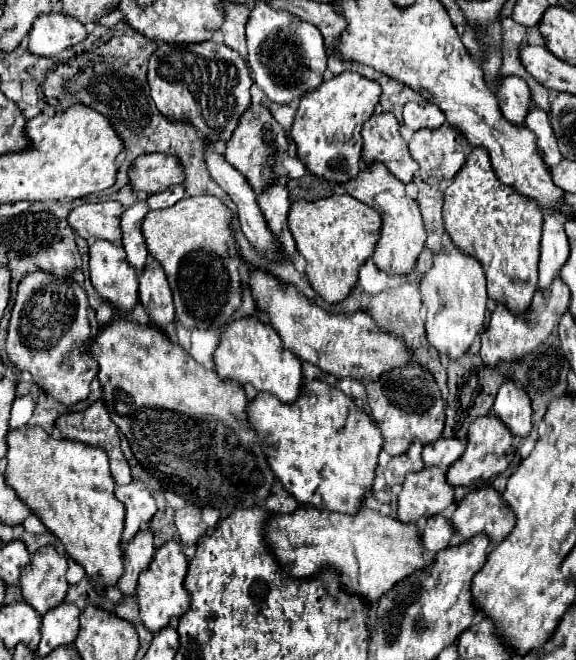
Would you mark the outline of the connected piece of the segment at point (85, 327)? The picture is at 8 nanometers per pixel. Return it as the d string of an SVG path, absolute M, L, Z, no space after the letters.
M36 271L22 277L6 333L6 353L18 371L28 371L34 383L64 405L74 405L90 395L90 381L98 363L82 359L92 337L88 321L90 303L86 291L68 275Z

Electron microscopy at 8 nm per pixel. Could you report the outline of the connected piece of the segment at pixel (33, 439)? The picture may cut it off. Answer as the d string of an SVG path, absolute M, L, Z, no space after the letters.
M20 427L10 429L8 433L8 467L6 467L6 483L18 491L18 495L28 503L36 515L44 521L44 525L64 543L68 555L78 561L90 581L96 587L116 585L124 567L122 567L122 551L120 551L120 535L124 527L124 507L114 497L114 479L108 469L108 455L102 447L92 447L80 441L54 439L42 427Z

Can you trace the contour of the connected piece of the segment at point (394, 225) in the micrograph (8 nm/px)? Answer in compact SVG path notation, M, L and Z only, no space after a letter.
M372 163L372 165L366 165L354 179L342 183L342 187L348 195L352 195L354 199L370 205L372 209L376 209L384 217L384 223L382 223L382 229L380 229L380 239L378 239L374 255L372 255L378 269L382 269L386 273L392 273L392 275L394 273L396 275L410 273L418 255L424 249L426 231L424 231L424 225L422 225L418 203L406 195L404 183L400 183L396 177L392 177L392 173L384 165Z

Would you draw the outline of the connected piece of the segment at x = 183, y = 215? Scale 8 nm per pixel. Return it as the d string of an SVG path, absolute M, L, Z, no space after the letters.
M184 197L180 203L158 209L158 211L148 211L142 223L142 233L146 239L146 247L152 255L154 261L158 261L170 281L172 293L174 293L174 305L176 305L176 317L180 325L186 329L194 327L226 327L232 321L234 311L240 305L240 275L238 275L238 263L240 255L234 243L234 235L228 225L228 207L224 207L222 201L216 197Z

